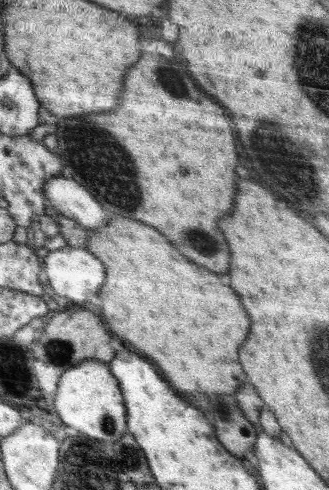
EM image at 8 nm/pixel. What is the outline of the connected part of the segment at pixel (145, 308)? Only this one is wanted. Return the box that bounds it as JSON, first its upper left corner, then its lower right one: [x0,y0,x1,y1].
[85,216,249,394]

